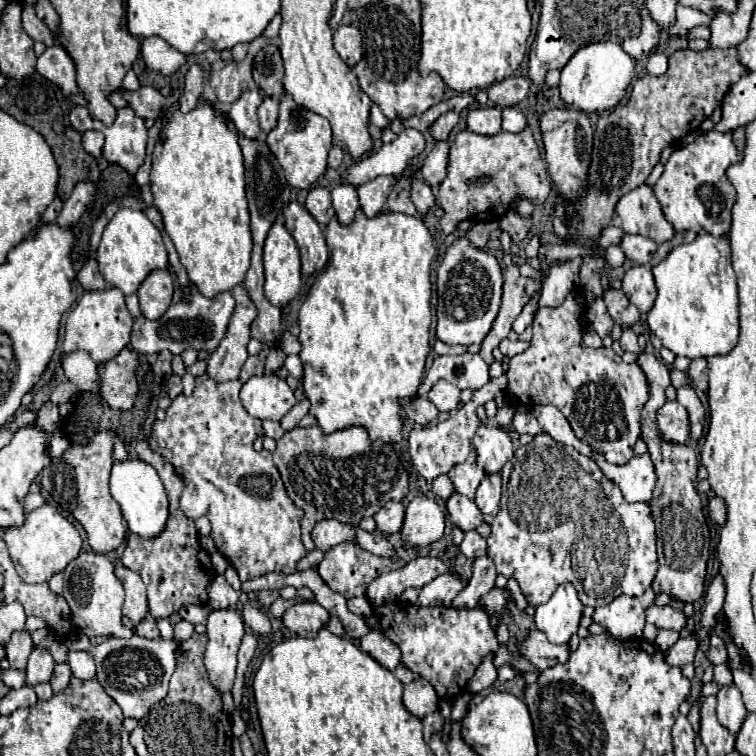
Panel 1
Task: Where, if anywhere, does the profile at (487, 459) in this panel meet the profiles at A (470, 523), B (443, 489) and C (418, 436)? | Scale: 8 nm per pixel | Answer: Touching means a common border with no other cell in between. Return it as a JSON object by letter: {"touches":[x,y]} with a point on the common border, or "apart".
{"A":"apart","B":"apart","C":{"touches":[474,435]}}

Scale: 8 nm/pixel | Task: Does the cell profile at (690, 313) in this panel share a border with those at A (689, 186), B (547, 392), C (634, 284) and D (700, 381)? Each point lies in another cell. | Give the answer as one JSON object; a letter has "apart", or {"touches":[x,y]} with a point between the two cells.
{"A":{"touches":[711,234]},"B":"apart","C":{"touches":[656,291]},"D":{"touches":[699,357]}}

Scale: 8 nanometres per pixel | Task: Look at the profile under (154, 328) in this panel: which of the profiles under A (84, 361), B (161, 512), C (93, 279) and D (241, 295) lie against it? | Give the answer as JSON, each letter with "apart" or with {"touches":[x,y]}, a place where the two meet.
{"A":"apart","B":"apart","C":"apart","D":{"touches":[228,322]}}

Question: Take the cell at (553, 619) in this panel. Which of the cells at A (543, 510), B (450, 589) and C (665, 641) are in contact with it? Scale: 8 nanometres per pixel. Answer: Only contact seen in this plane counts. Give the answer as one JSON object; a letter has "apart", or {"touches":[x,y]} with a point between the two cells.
{"A":{"touches":[557,588]},"B":"apart","C":"apart"}

